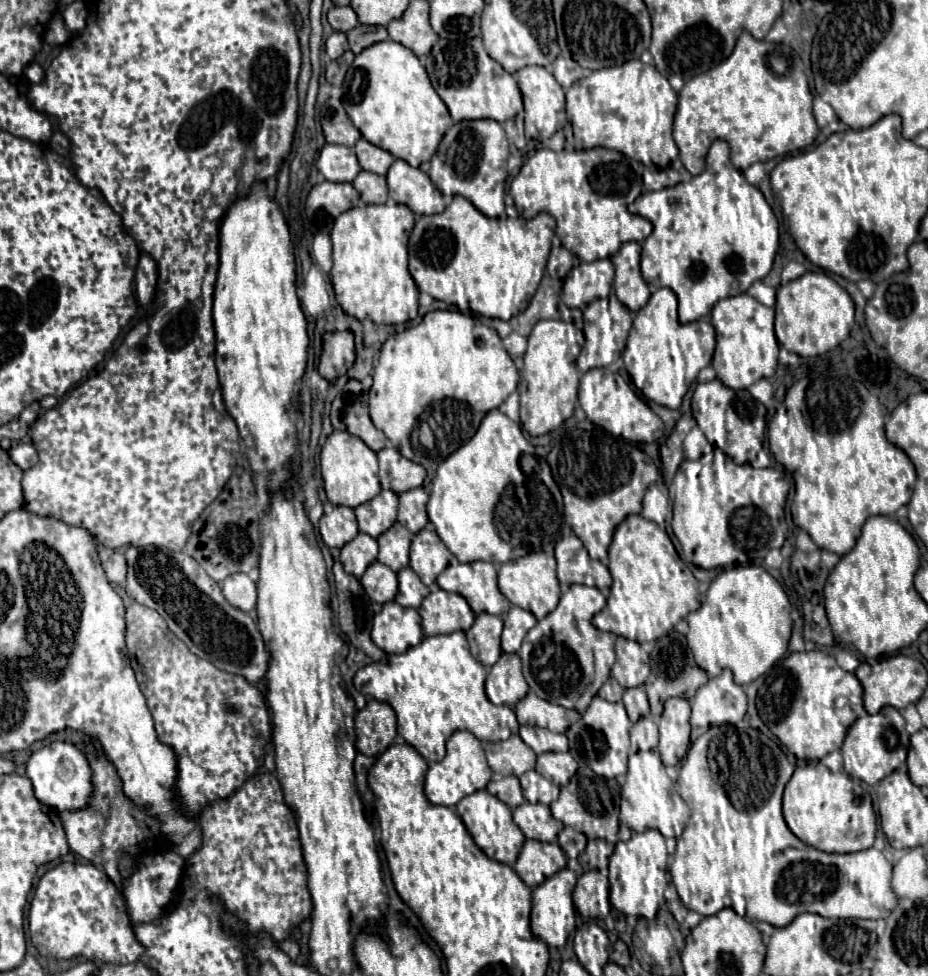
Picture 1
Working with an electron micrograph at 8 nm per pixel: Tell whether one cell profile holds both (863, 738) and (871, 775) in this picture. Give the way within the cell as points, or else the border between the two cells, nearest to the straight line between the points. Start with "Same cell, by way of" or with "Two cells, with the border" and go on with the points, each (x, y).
Same cell, by way of (871, 761)

